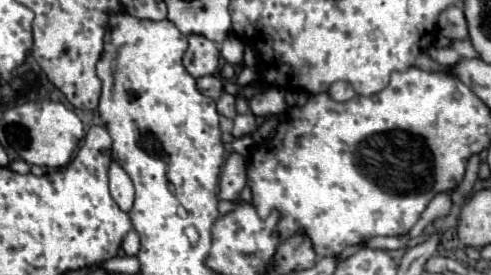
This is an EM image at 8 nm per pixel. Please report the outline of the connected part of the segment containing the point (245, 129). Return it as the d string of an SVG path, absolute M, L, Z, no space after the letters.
M243 113L243 115L237 115L235 117L235 127L233 127L231 135L235 139L239 139L243 135L249 135L255 127L257 127L257 117L253 113Z

